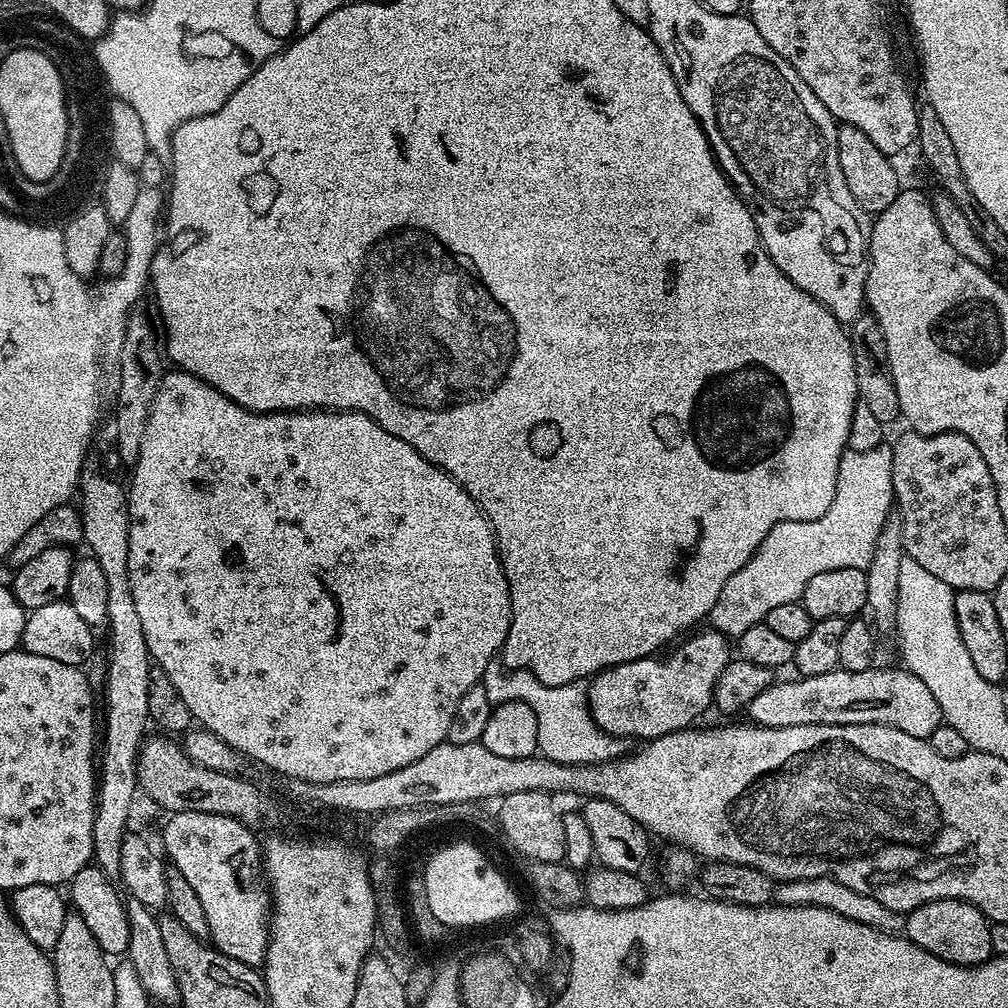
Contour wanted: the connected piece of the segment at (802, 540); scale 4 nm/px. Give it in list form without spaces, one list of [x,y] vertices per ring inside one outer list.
[[[885,442],[874,450],[845,451],[844,457],[838,462],[838,482],[834,502],[830,502],[830,510],[826,510],[826,514],[816,520],[778,522],[758,546],[750,562],[746,562],[746,566],[738,570],[738,574],[734,574],[734,578],[730,578],[726,586],[722,586],[722,594],[718,594],[718,602],[714,602],[712,607],[711,627],[723,636],[738,638],[743,632],[750,630],[750,626],[763,622],[770,610],[797,603],[803,597],[806,582],[810,582],[810,578],[826,570],[867,569],[875,552],[879,532],[890,519],[893,508],[892,444]]]

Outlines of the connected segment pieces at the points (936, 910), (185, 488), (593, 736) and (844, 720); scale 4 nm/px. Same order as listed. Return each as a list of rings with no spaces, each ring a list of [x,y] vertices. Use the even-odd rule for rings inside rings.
[[[925,900],[922,906],[904,916],[903,935],[930,954],[958,966],[985,964],[992,959],[991,928],[982,910],[961,900]]]
[[[168,370],[160,377],[158,394],[150,406],[146,422],[146,434],[142,434],[142,446],[138,450],[136,463],[131,465],[132,485],[127,485],[128,517],[130,518],[130,590],[134,594],[134,610],[142,622],[142,634],[146,634],[148,655],[174,682],[178,694],[186,706],[190,706],[193,721],[201,729],[213,732],[222,742],[234,746],[249,761],[257,760],[264,768],[284,776],[288,780],[305,780],[315,784],[342,782],[343,780],[365,780],[378,778],[378,774],[390,774],[393,770],[402,770],[410,762],[418,762],[422,754],[434,750],[434,746],[445,743],[450,730],[450,718],[454,718],[454,709],[458,701],[470,686],[481,683],[488,664],[497,659],[503,649],[504,639],[510,630],[512,621],[512,602],[508,599],[508,580],[504,577],[504,565],[500,563],[500,554],[496,547],[496,536],[492,525],[484,516],[474,498],[453,476],[447,476],[437,464],[425,460],[418,450],[414,450],[402,438],[394,438],[378,422],[371,420],[361,412],[341,412],[339,410],[297,410],[295,412],[252,412],[226,398],[216,388],[211,388],[204,380],[192,376],[183,370]]]
[[[537,682],[532,686],[526,706],[530,706],[530,710],[534,710],[534,718],[538,718],[537,753],[550,762],[604,764],[607,760],[619,760],[621,756],[629,755],[629,737],[604,732],[588,713],[588,690],[583,683],[546,686]]]
[[[873,666],[861,672],[837,670],[795,678],[785,684],[773,682],[748,704],[747,719],[767,728],[803,724],[881,724],[928,741],[930,734],[934,734],[942,722],[934,694],[930,694],[922,678],[903,667],[880,667]]]

